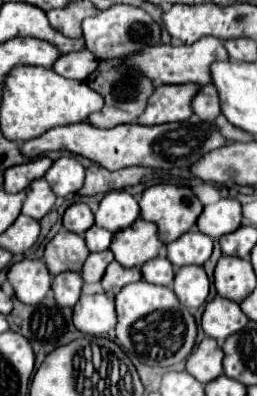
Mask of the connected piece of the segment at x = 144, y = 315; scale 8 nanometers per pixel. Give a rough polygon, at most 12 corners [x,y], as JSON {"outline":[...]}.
{"outline":[[172,287],[116,295],[128,357],[170,367],[196,343],[196,321]]}

